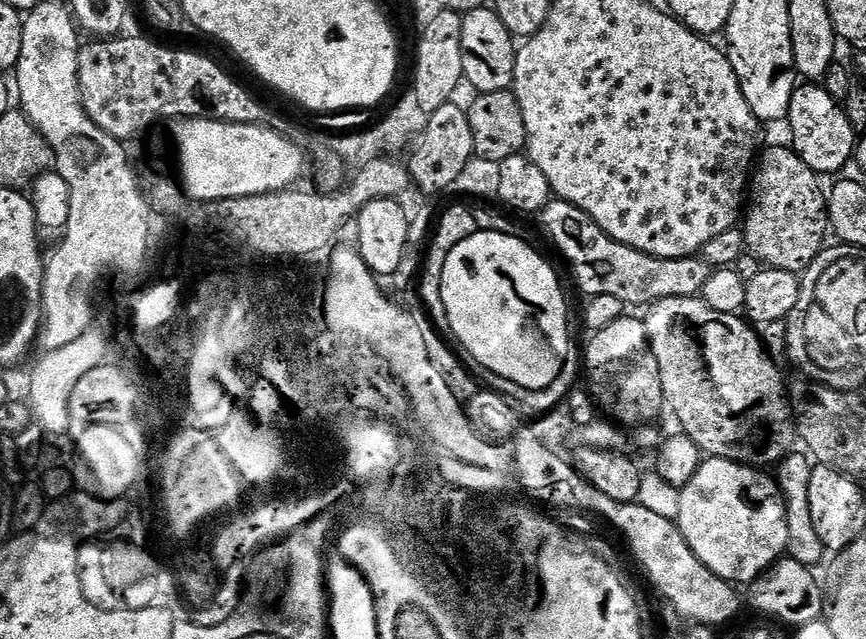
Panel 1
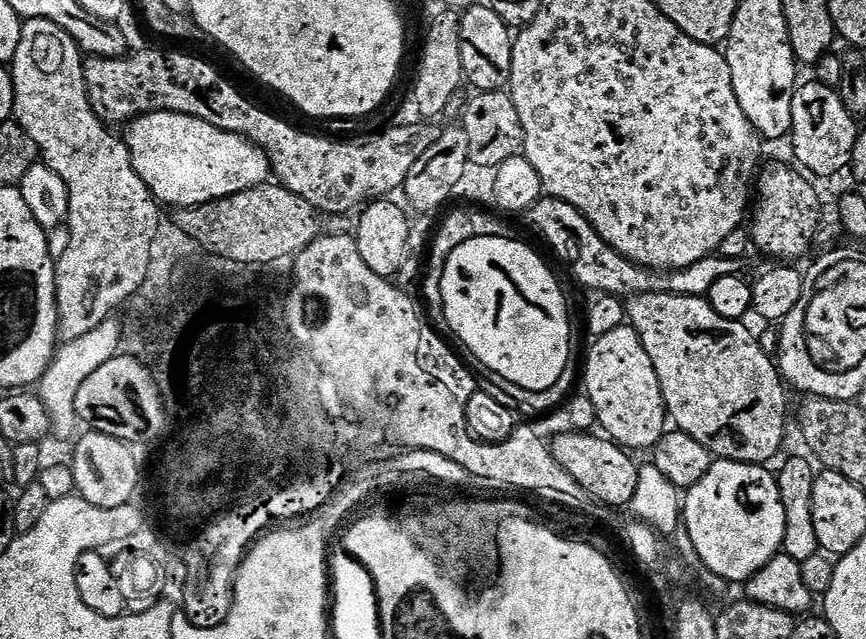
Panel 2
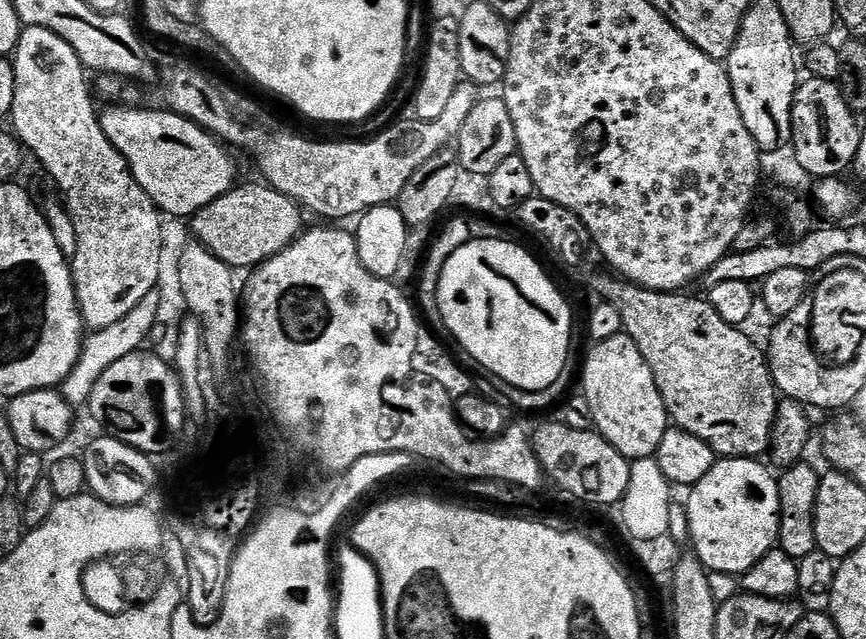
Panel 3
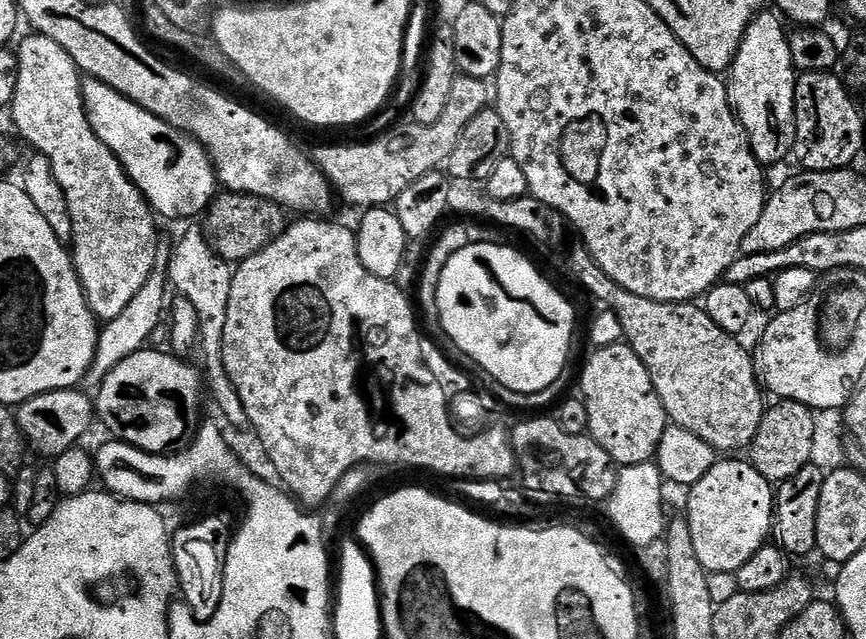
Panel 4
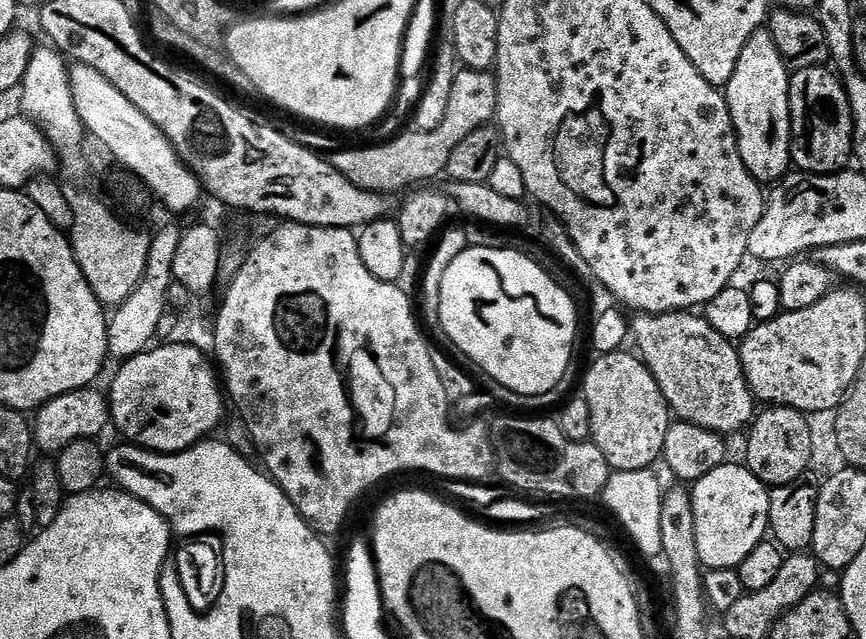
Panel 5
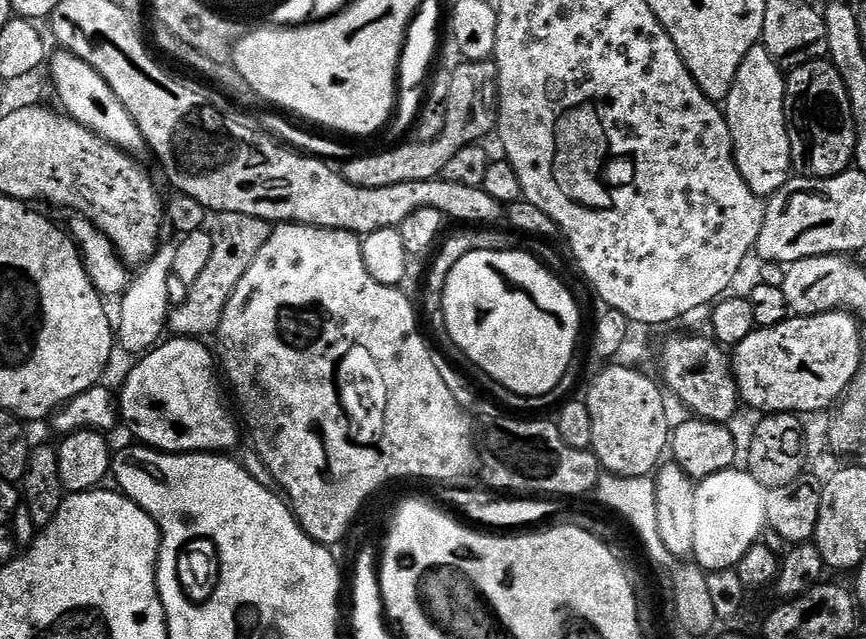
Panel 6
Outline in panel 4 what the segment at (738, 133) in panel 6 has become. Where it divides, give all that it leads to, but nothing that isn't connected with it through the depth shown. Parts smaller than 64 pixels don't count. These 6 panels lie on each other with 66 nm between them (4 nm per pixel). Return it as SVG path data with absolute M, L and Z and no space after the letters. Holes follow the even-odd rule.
M765 10L756 15L742 38L740 49L734 58L730 75L726 80L732 109L746 130L754 158L765 166L782 163L796 147L796 82L798 73L790 58L788 32L783 23L785 24L785 21L772 10Z

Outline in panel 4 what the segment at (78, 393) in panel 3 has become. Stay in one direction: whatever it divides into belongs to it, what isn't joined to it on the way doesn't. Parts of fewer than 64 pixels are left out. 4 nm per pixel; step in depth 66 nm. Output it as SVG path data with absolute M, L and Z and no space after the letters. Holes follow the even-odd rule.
M161 250L156 253L156 265L146 282L146 286L142 286L142 290L138 290L138 294L134 294L130 306L126 306L126 310L122 310L122 314L118 314L118 318L107 321L101 327L98 350L94 354L94 362L86 377L89 385L92 383L93 386L99 386L123 359L129 358L136 351L143 349L148 344L154 326L165 319L166 301L170 296L168 257L167 251Z

